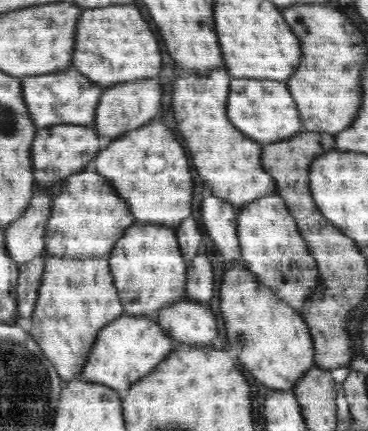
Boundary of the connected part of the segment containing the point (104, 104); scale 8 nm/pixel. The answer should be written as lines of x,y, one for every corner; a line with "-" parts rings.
145,78
134,80
134,82
122,82
102,92
92,126
98,137
108,136
111,139
117,139
128,131
148,124
158,114
160,106
162,106
162,86
158,80

